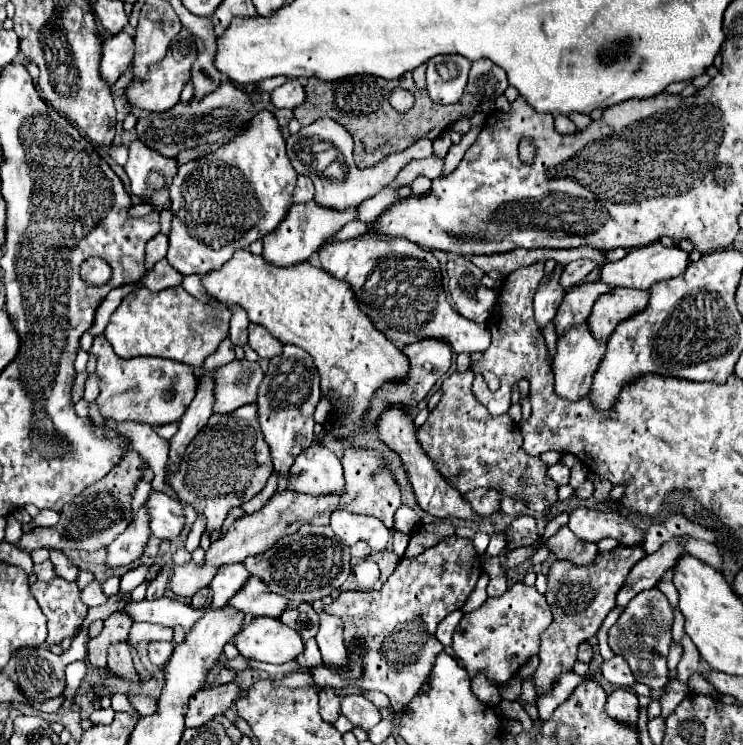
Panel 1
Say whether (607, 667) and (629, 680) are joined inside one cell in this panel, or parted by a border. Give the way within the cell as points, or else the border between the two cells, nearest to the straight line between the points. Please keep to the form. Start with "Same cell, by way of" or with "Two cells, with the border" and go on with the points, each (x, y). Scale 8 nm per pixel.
Same cell, by way of (625, 680)

